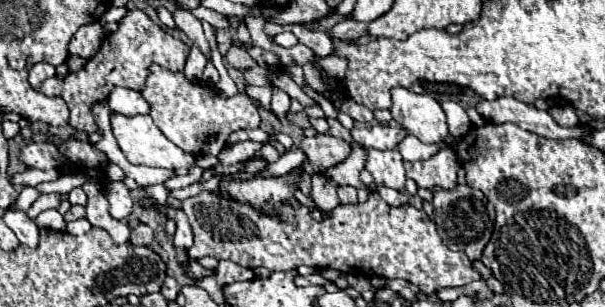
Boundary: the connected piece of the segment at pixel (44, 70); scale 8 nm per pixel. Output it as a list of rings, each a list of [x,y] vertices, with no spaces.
[[[36,63],[36,65],[30,69],[28,81],[30,81],[30,85],[32,85],[34,89],[40,89],[40,83],[42,83],[46,77],[52,77],[52,75],[56,75],[56,67],[52,67],[52,65],[48,65],[48,63]]]

